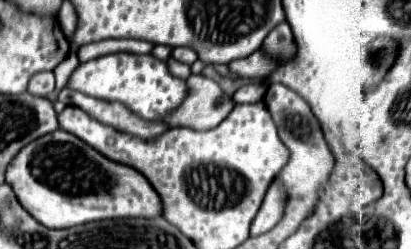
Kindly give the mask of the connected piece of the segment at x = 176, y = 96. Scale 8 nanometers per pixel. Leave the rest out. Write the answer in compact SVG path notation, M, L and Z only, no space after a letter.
M114 53L80 63L78 71L74 71L66 87L96 99L120 101L134 113L150 121L160 121L186 97L186 83L182 79L172 77L164 61L152 55L132 55L132 53Z

